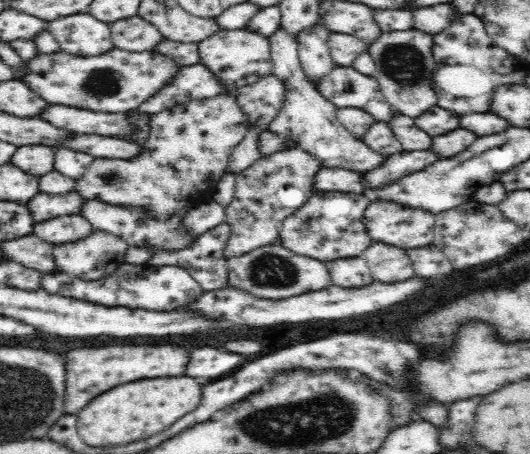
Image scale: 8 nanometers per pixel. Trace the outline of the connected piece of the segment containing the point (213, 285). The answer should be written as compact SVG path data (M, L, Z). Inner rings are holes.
M219 224L209 231L200 235L189 247L183 249L163 250L157 252L155 257L148 261L149 265L155 267L175 266L187 270L193 279L199 283L205 292L215 291L228 285L227 279L227 261L225 256L225 245L229 239L229 224Z

